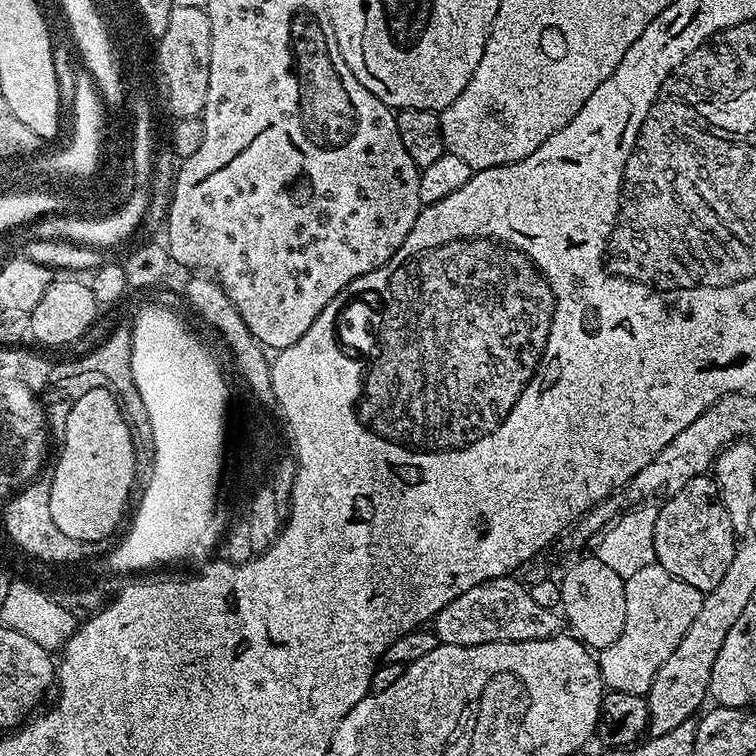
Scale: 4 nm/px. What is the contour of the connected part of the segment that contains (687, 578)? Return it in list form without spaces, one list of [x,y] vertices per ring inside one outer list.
[[[711,475],[696,476],[682,490],[671,493],[668,501],[658,508],[654,522],[655,563],[661,564],[674,578],[705,593],[714,590],[726,574],[738,547],[738,533],[730,526],[726,506],[722,506],[720,492]]]

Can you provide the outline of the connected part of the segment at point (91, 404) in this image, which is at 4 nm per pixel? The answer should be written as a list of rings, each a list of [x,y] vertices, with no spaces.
[[[96,388],[84,394],[82,398],[71,401],[68,417],[64,420],[64,449],[60,452],[60,461],[56,472],[51,473],[50,514],[58,522],[58,530],[70,538],[104,540],[116,528],[120,515],[124,512],[124,503],[128,495],[133,495],[131,480],[134,478],[134,446],[128,423],[120,411],[120,401],[115,392]]]

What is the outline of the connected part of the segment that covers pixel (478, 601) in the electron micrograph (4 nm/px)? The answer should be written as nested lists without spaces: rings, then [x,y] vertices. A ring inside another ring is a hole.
[[[512,576],[490,579],[471,587],[470,590],[463,591],[432,619],[432,631],[440,642],[454,646],[484,645],[494,641],[536,641],[561,635],[565,628],[566,621],[559,611],[535,604],[528,588],[524,584],[522,586]]]

